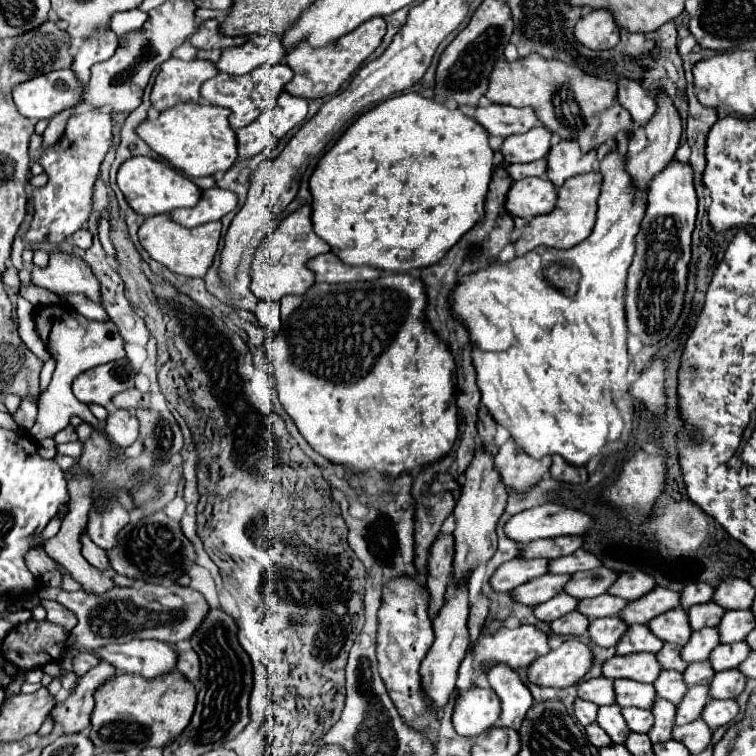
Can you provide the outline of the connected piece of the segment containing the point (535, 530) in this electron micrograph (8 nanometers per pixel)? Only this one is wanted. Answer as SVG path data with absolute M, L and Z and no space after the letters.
M546 503L510 517L504 525L504 533L518 545L526 545L542 537L550 539L558 535L580 535L590 523L592 519L582 511Z

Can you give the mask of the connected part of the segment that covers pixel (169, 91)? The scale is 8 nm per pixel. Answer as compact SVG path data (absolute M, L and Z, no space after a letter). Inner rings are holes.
M172 57L164 61L150 93L152 107L162 113L178 103L200 103L200 85L216 73L216 65L204 59L182 61Z

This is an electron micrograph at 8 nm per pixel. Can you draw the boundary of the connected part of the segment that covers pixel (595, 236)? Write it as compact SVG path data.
M618 149L610 151L602 161L600 161L600 173L604 177L602 183L602 193L598 197L598 219L596 225L590 233L588 239L584 239L582 243L578 243L572 249L562 251L562 259L558 259L558 263L566 265L566 267L578 267L582 273L582 279L576 287L574 293L562 293L562 289L556 289L554 285L548 283L548 279L542 273L542 259L536 251L530 251L522 257L516 257L508 263L500 263L494 261L490 263L486 269L480 269L478 273L470 273L468 277L460 277L460 281L456 283L456 287L452 289L452 313L456 313L456 321L460 325L464 325L468 329L470 335L470 347L472 347L472 361L474 361L474 369L476 369L476 381L482 393L482 405L492 413L492 417L510 431L510 437L514 437L516 445L520 445L520 449L524 453L528 453L530 457L544 457L544 455L556 455L560 453L568 463L572 465L586 465L590 461L590 457L600 455L600 457L608 457L614 451L620 451L626 447L628 437L632 433L632 417L634 417L634 407L632 401L628 401L626 393L628 393L628 383L626 383L626 371L628 371L628 351L626 351L626 309L624 309L624 289L626 289L626 275L628 275L628 267L632 263L634 251L636 251L636 235L640 231L640 223L644 219L646 213L646 193L642 189L636 189L632 183L630 173L626 171L626 155L620 155Z

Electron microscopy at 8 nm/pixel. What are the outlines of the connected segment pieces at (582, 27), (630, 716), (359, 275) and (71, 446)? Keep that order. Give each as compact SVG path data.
M592 9L576 23L576 37L588 49L612 49L620 39L614 15L608 9Z
M624 707L622 715L626 719L626 725L630 727L630 731L636 733L648 733L648 729L652 727L652 713L648 709L638 709L638 707Z
M322 253L308 261L308 267L316 273L318 283L348 283L348 281L372 281L382 275L382 269L366 265L346 265L334 253Z
M80 441L64 443L64 445L56 445L56 453L58 453L58 455L70 455L70 457L78 459L78 457L80 457Z

